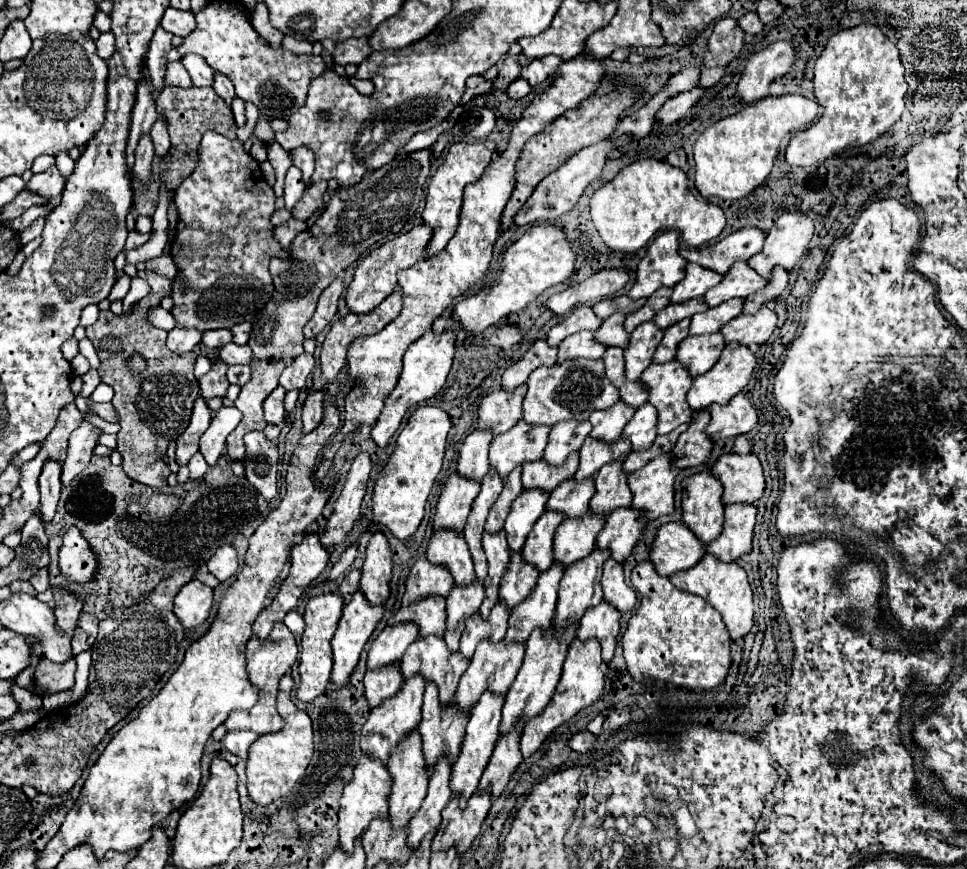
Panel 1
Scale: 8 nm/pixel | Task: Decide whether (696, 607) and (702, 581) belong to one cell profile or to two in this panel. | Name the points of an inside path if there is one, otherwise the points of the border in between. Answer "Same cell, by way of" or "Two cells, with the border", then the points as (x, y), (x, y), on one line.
Two cells, with the border (669, 578), (670, 582), (678, 590), (685, 590), (686, 592), (701, 596), (720, 612), (722, 620), (731, 636), (731, 641)

